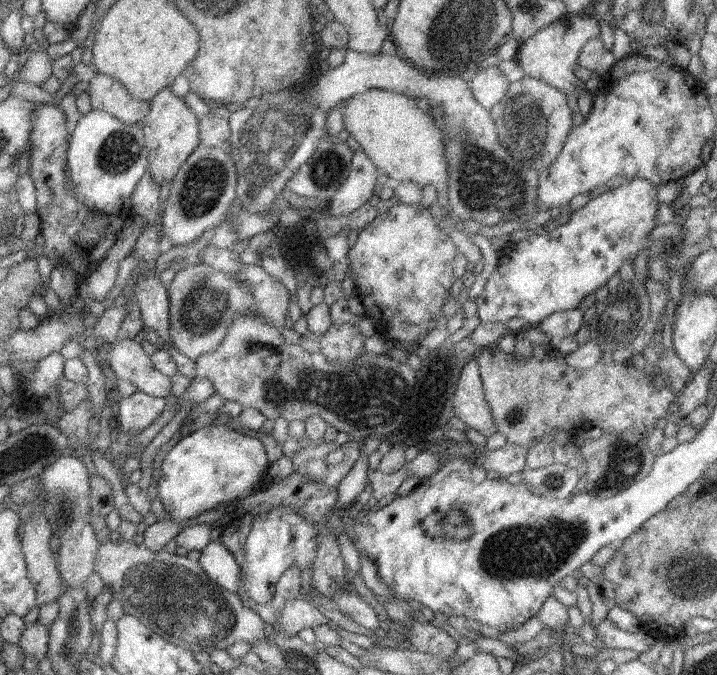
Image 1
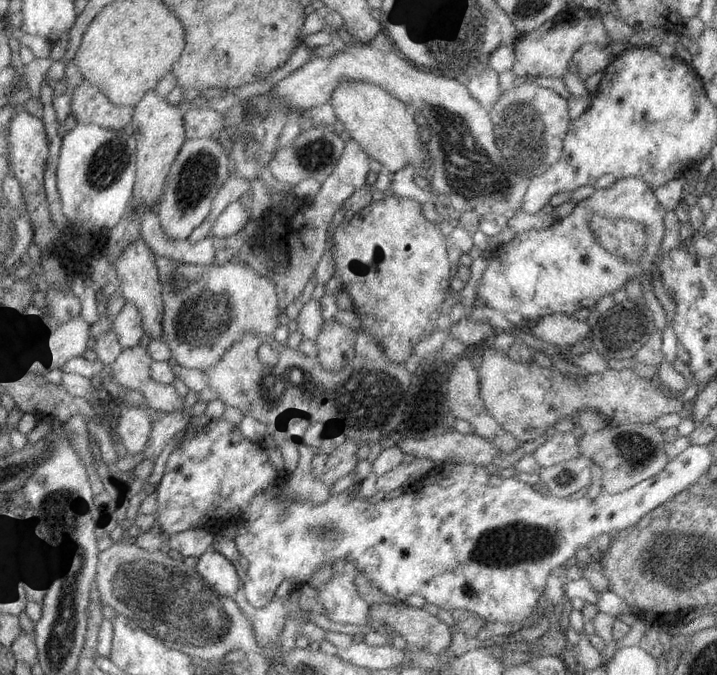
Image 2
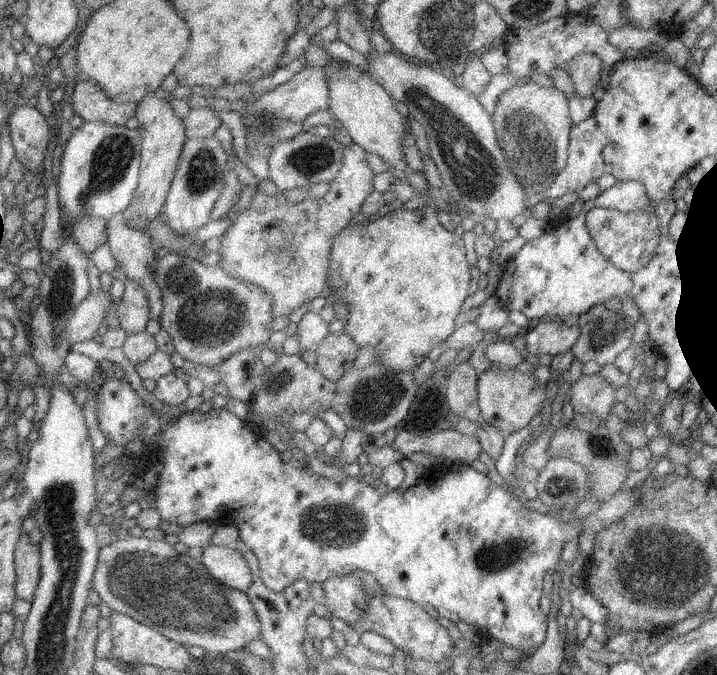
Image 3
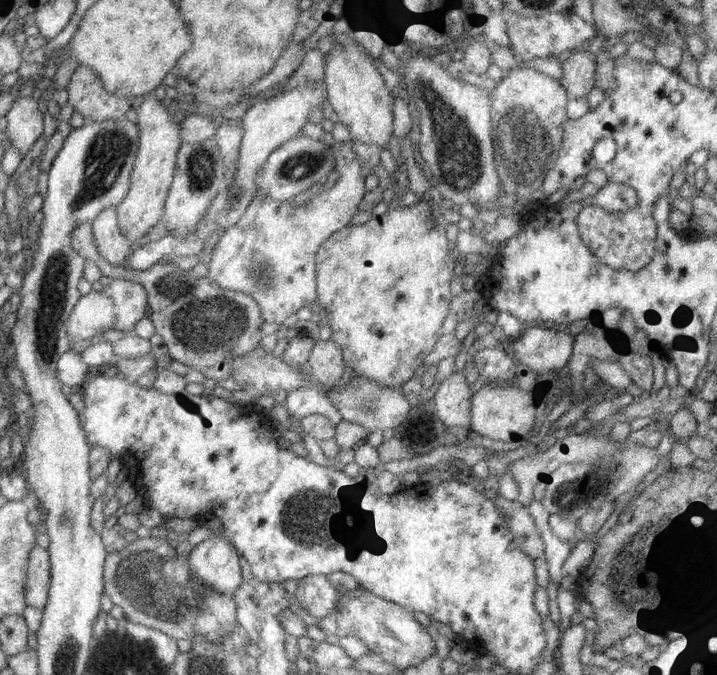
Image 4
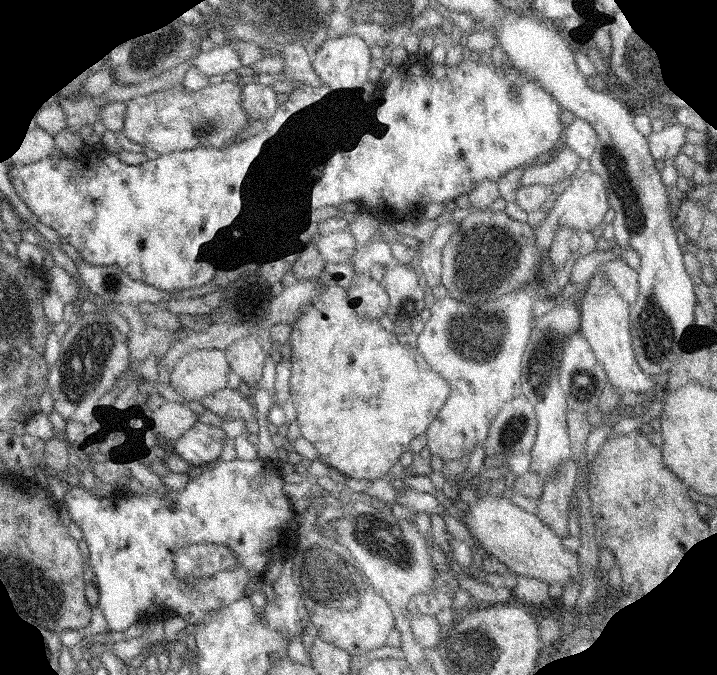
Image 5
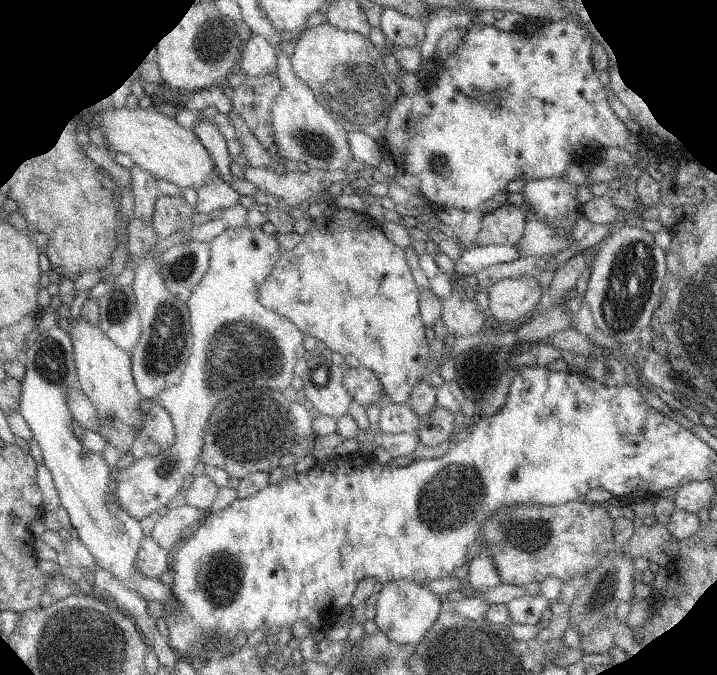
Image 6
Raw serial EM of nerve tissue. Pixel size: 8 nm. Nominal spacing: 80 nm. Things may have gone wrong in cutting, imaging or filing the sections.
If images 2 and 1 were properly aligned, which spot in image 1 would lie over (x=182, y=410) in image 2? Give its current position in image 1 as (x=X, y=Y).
(x=182, y=399)

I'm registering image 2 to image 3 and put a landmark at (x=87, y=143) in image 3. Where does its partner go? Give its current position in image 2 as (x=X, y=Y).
(x=81, y=151)

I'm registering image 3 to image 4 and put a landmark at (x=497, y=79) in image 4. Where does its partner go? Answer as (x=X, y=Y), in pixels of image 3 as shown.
(x=494, y=90)

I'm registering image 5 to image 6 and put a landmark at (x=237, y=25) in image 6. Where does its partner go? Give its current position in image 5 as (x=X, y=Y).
(x=448, y=666)

